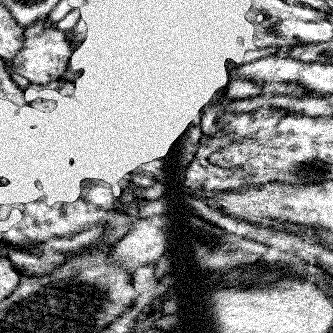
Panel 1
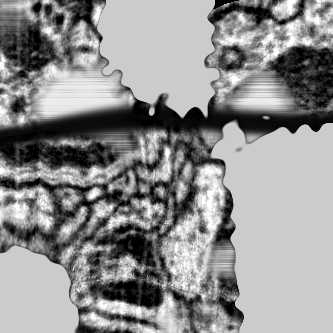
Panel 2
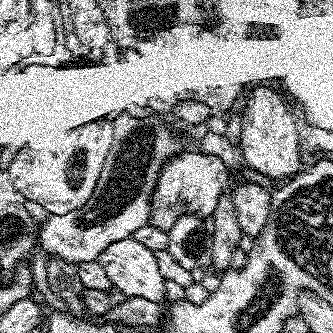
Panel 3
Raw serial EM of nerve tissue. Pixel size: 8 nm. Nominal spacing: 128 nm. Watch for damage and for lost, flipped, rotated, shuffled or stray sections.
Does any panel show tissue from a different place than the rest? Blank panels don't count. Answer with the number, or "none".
none

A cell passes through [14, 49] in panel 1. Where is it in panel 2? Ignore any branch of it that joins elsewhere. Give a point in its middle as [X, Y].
[86, 50]

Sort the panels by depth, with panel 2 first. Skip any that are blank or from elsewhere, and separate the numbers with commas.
2, 1, 3

